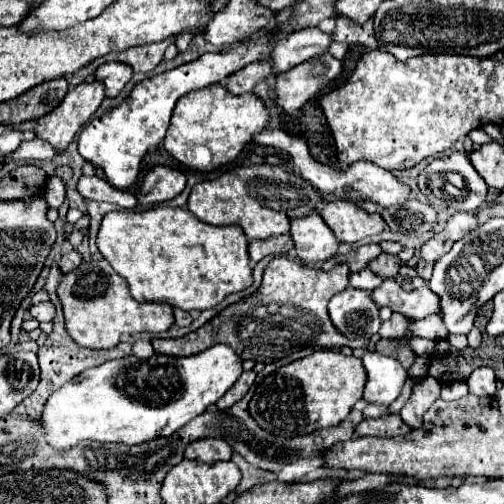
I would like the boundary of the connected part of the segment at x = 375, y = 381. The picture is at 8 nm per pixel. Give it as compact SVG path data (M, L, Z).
M367 352L363 358L363 366L367 370L367 384L363 398L371 404L389 406L401 394L403 382L407 380L405 368L389 356L379 352Z

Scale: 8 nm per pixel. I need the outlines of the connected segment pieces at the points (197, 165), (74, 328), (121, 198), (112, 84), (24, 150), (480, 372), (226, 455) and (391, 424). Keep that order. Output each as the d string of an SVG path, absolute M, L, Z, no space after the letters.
M211 84L207 88L193 90L189 94L185 94L177 102L175 112L171 116L171 126L167 130L167 136L165 136L163 144L165 144L165 150L173 158L177 158L181 164L185 164L187 168L201 170L201 172L211 172L219 166L235 162L241 150L253 140L253 136L267 130L267 128L269 128L269 110L259 96L255 96L255 94L235 96L223 84Z
M83 260L77 270L63 276L57 294L63 306L65 328L69 336L85 348L115 348L123 334L159 334L167 332L175 322L173 306L165 302L137 302L129 294L125 278L121 278L105 260Z
M81 176L77 190L87 200L111 202L111 204L117 204L121 208L135 208L137 206L137 198L133 194L129 194L127 190L113 188L107 180L103 180L99 176Z
M119 62L103 64L95 72L95 78L105 84L107 98L115 98L123 90L125 82L131 80L131 76L133 76L133 70L127 64L119 64Z
M31 140L21 144L13 154L9 154L3 164L9 164L13 160L51 160L57 152L53 152L53 148L49 148L49 144L45 144L43 140Z
M481 366L471 372L471 376L467 378L467 384L469 384L469 392L475 396L493 396L497 378L489 366Z
M201 438L185 450L185 458L195 460L195 462L205 462L205 464L215 464L215 462L227 462L233 456L233 448L221 440L221 438Z
M385 414L381 418L363 420L357 426L357 436L401 436L411 432L411 428L401 420L399 414Z

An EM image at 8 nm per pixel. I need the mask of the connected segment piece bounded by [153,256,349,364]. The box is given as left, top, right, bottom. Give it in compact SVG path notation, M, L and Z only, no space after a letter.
M277 256L267 264L263 282L257 292L227 306L195 332L189 332L181 338L155 338L153 348L159 354L191 356L195 352L203 352L215 346L217 342L223 342L229 344L243 360L265 364L291 356L293 352L299 352L307 346L337 350L341 346L347 346L349 340L345 340L345 336L341 336L341 332L337 332L337 328L333 326L327 304L331 296L343 292L347 284L347 264L335 266L329 272L325 272L321 268L309 268L299 260Z

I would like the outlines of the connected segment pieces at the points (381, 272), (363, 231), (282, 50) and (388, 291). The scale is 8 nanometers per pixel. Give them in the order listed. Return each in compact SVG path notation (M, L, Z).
M383 252L377 260L373 260L373 264L369 264L369 268L381 278L395 278L399 274L401 260L397 256L391 256L391 254Z
M335 200L321 208L321 218L333 230L339 242L359 242L367 236L381 234L385 222L379 214L369 214L353 202Z
M317 26L301 28L301 30L287 34L285 38L275 42L275 48L271 52L271 62L273 62L275 74L287 72L289 68L293 68L309 58L325 54L329 50L331 42L333 42L331 36L321 32Z
M383 280L381 288L373 290L371 296L379 306L389 306L393 312L401 312L415 320L421 320L441 308L441 298L427 286L407 292L395 280Z

